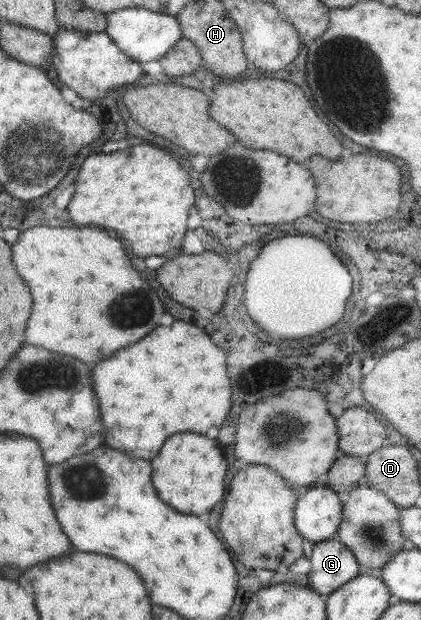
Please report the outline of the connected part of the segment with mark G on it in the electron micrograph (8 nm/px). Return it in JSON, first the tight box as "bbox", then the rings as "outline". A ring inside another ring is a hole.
{"bbox":[306,538,359,596],"outline":[[[337,538],[313,544],[309,562],[311,564],[311,570],[306,575],[308,579],[307,587],[320,596],[333,593],[340,585],[351,581],[351,579],[357,576],[357,571],[359,571],[355,556]]]}

